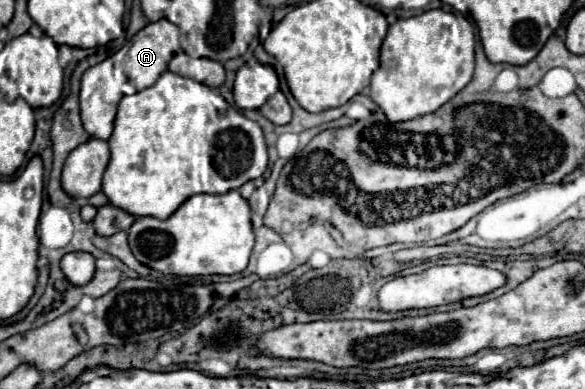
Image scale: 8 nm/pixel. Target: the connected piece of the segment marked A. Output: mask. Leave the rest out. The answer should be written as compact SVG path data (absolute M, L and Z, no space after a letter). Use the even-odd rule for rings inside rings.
M157 20L139 30L117 54L109 56L101 64L85 70L81 78L81 120L83 128L93 136L107 140L113 132L113 120L117 104L125 94L141 92L155 84L155 80L167 70L173 54L179 52L179 28L169 20Z

